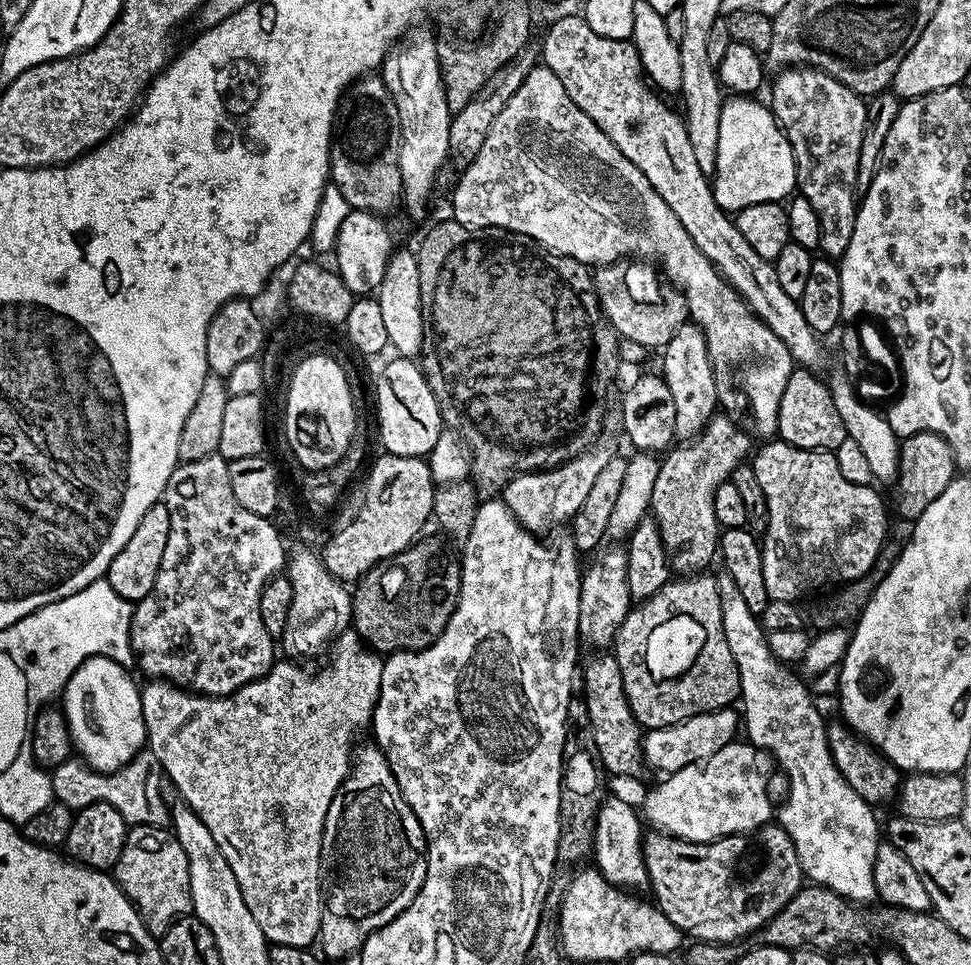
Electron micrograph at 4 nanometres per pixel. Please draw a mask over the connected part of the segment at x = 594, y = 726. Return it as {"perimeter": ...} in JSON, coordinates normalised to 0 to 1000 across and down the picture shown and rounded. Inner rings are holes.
{"perimeter":[[[616,676],[600,689],[601,721],[599,727],[608,741],[609,759],[612,761],[614,779],[617,781],[619,795],[627,802],[636,804],[655,804],[663,798],[661,755],[652,744],[647,724],[644,723],[640,695],[633,679]]]}

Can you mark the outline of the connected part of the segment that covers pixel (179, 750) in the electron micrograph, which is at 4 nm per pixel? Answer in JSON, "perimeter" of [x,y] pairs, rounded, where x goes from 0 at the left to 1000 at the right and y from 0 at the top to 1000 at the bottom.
{"perimeter":[[[359,649],[341,668],[342,681],[338,689],[331,696],[316,696],[308,692],[308,687],[292,682],[292,685],[281,687],[277,696],[270,703],[249,711],[236,721],[207,721],[199,719],[171,705],[157,705],[144,714],[146,723],[146,744],[152,758],[150,768],[151,778],[159,781],[159,785],[168,796],[170,805],[185,820],[184,828],[208,848],[212,860],[216,860],[220,873],[225,873],[225,881],[229,881],[229,889],[237,893],[237,902],[241,902],[241,910],[245,910],[245,918],[249,922],[249,931],[253,935],[253,943],[262,947],[262,955],[266,955],[266,964],[275,972],[277,979],[289,978],[304,982],[320,983],[326,977],[330,969],[330,947],[332,944],[332,921],[330,918],[330,886],[332,885],[332,864],[336,852],[336,839],[340,839],[340,831],[350,817],[352,809],[358,805],[363,795],[365,770],[363,766],[382,751],[385,746],[389,719],[393,711],[393,694],[395,684],[387,676],[381,674],[367,652]]]}

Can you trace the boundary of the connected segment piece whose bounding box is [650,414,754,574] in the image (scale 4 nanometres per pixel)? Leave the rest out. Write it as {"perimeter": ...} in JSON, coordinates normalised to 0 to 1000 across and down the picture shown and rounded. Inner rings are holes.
{"perimeter":[[[738,429],[730,435],[729,440],[719,451],[712,453],[708,458],[701,459],[704,460],[701,464],[699,462],[693,463],[680,477],[678,495],[674,495],[669,534],[675,537],[678,549],[682,553],[682,566],[688,574],[693,594],[717,595],[728,590],[725,588],[732,580],[736,581],[738,579],[744,548],[739,537],[735,533],[735,508],[739,508],[742,502],[751,501],[754,488],[761,481],[767,480],[771,476],[777,464],[773,455],[775,456],[775,453],[753,431]]]}

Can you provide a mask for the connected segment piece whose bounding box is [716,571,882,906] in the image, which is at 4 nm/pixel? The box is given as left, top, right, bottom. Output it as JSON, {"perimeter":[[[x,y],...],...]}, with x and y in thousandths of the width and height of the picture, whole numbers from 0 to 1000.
{"perimeter":[[[743,592],[737,597],[737,610],[742,617],[744,653],[748,657],[748,669],[752,669],[752,678],[756,678],[756,686],[760,690],[760,725],[761,728],[766,728],[764,754],[765,758],[766,754],[770,758],[769,770],[793,781],[794,787],[802,795],[804,792],[812,803],[812,830],[804,837],[802,834],[802,857],[816,869],[824,901],[837,917],[859,922],[863,927],[887,939],[897,938],[903,932],[900,918],[900,889],[903,877],[908,874],[908,858],[907,855],[906,858],[902,855],[902,846],[898,842],[901,841],[899,834],[893,833],[887,825],[880,823],[871,806],[867,806],[863,794],[859,794],[859,785],[853,772],[851,745],[849,746],[848,740],[840,735],[840,725],[833,710],[826,709],[815,696],[815,691],[804,688],[799,683],[799,679],[791,669],[791,661],[780,635],[768,628],[764,616],[760,616],[760,607],[756,607],[756,601],[750,593]]]}

